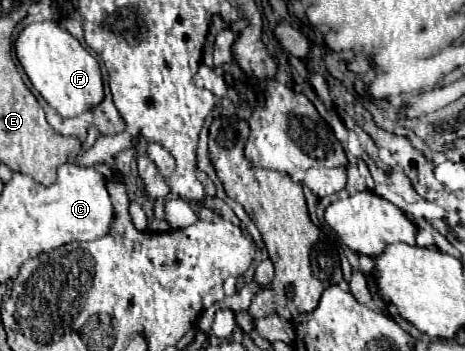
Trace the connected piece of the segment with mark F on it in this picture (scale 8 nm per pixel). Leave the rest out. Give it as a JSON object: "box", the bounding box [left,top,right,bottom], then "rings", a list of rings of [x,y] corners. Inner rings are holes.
{"box":[16,20,104,118],"rings":[[[52,20],[28,24],[16,38],[16,58],[40,96],[64,118],[90,110],[104,98],[98,60],[62,26]]]}

